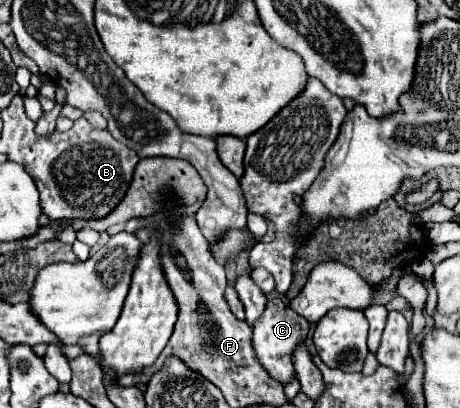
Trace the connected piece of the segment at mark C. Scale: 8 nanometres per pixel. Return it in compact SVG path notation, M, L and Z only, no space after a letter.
M283 299L267 301L265 313L257 319L257 325L253 325L253 349L257 361L271 375L271 379L279 381L281 385L287 385L293 379L297 379L297 371L293 367L293 353L305 341L307 333L309 333L309 321L297 315Z

